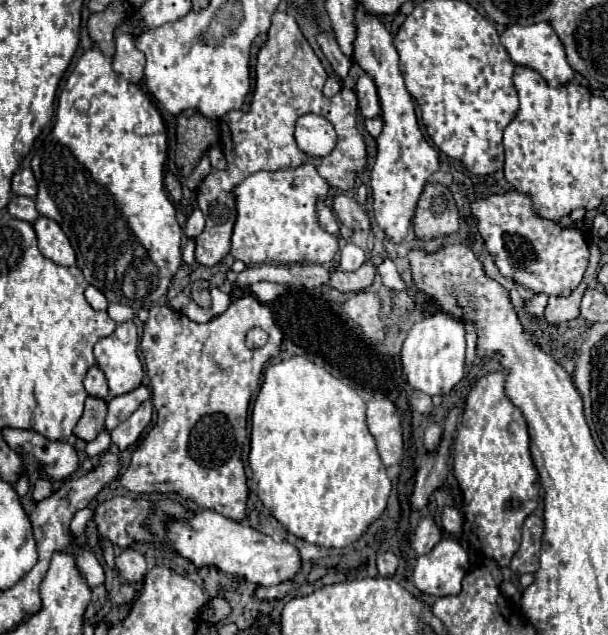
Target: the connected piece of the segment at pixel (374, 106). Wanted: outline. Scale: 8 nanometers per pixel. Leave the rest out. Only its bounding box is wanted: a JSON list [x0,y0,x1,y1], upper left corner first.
[357,75,381,119]

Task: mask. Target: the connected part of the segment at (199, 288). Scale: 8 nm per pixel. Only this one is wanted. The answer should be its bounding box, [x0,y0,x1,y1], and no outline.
[191,281,211,309]

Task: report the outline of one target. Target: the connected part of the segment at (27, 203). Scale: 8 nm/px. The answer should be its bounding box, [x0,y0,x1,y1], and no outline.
[7,197,39,223]

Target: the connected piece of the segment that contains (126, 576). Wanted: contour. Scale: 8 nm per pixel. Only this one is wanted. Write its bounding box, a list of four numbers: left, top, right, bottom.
[115,549,147,583]

